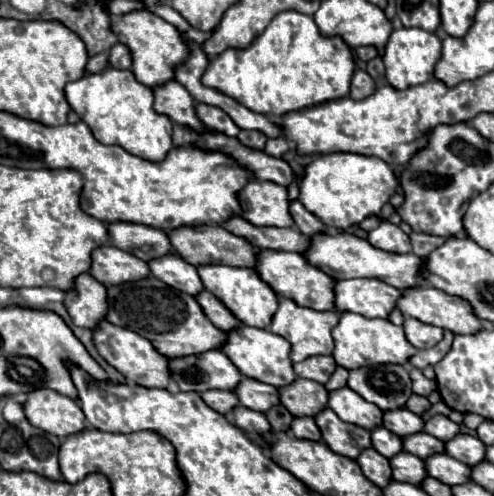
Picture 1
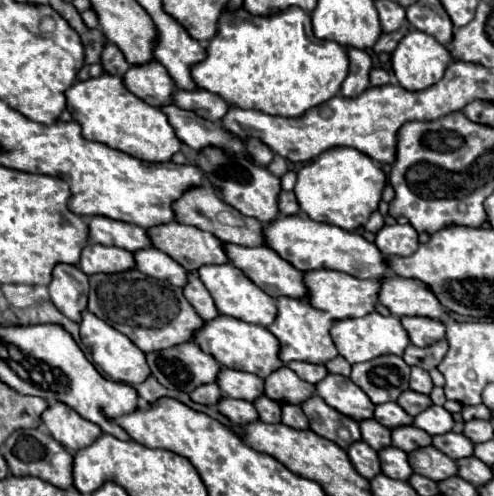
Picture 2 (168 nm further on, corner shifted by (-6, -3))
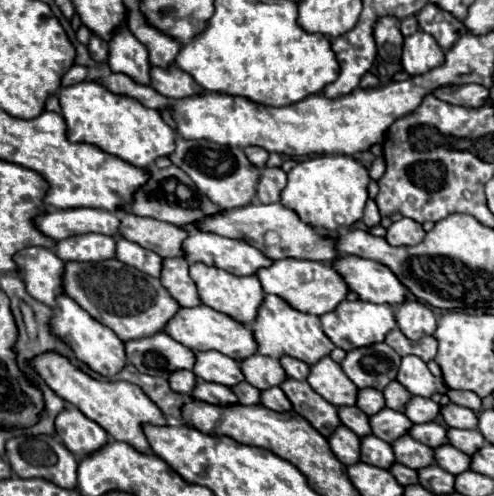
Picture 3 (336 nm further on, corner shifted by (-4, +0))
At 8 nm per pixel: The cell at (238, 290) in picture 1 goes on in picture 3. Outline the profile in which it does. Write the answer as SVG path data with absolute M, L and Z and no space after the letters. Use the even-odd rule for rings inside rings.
M191 264L189 266L189 274L197 284L197 292L203 304L215 308L217 312L223 312L227 316L231 316L233 320L241 322L243 326L251 326L255 316L257 316L257 308L263 300L263 290L261 284L257 282L257 276L235 276L231 272L213 268L213 266L205 266L205 264Z

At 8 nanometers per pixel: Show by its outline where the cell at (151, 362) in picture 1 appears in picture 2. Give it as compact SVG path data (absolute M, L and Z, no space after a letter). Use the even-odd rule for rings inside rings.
M83 311L83 321L81 321L81 341L85 347L91 347L91 355L95 363L101 367L103 373L107 373L113 381L129 383L129 385L139 385L147 377L151 377L151 369L147 365L145 353L123 333L117 329L111 329L105 321L95 317L91 311Z

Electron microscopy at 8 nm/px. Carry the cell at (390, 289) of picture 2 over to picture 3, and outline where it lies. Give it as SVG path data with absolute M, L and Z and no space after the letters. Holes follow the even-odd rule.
M337 256L329 262L341 280L347 284L351 292L355 292L361 300L375 304L391 304L397 306L405 300L405 286L397 280L397 276L383 264L357 256Z

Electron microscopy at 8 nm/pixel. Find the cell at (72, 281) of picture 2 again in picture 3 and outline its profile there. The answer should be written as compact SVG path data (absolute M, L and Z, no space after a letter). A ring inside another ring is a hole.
M31 246L19 250L13 260L17 262L17 274L23 276L27 292L43 302L45 306L55 306L55 296L63 294L61 290L61 270L63 260L59 260L51 250Z

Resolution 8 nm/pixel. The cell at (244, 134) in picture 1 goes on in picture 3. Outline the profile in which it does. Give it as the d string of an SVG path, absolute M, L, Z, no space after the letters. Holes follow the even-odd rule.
M247 146L243 152L249 158L249 162L253 162L253 166L257 166L259 170L265 168L265 162L267 162L267 156L269 156L267 150L263 150L259 146Z

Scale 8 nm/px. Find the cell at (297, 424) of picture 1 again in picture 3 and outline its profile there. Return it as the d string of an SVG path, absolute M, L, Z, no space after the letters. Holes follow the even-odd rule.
M277 386L261 392L261 404L265 404L267 408L271 408L275 412L287 412L287 410L291 410L291 402L283 394L283 390L277 388Z

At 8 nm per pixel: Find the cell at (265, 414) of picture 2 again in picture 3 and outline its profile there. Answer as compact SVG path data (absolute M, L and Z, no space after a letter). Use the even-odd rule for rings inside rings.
M239 382L231 390L239 398L241 404L257 404L259 402L259 390L255 386L249 386L247 382Z

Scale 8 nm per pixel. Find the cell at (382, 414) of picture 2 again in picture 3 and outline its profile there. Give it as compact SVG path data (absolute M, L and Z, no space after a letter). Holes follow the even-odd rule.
M369 388L369 390L359 390L355 406L361 408L367 416L373 416L373 414L377 414L381 408L385 408L385 398L383 398L383 394L381 394L379 390L373 390L373 388Z

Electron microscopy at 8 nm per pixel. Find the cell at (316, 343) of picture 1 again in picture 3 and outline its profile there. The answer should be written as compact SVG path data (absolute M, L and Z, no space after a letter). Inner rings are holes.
M267 294L257 310L257 318L251 326L253 338L257 342L257 354L281 358L281 356L293 356L297 360L303 360L305 364L315 364L323 356L329 356L335 344L325 336L321 330L319 316L313 314L301 314L299 310L293 310L285 300Z

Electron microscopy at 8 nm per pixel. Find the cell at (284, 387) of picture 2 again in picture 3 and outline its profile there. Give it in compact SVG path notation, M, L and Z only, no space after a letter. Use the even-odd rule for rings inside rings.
M253 354L245 360L241 360L239 368L243 372L245 382L249 382L251 386L255 386L259 390L279 386L287 378L287 374L281 368L277 358L269 358L269 356L261 356L261 354Z

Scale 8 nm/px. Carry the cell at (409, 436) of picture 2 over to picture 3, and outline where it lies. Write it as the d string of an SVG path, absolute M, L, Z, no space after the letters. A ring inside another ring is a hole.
M379 410L377 414L369 416L369 426L373 436L385 440L385 442L393 442L399 436L407 434L407 430L411 428L409 418L403 412L395 412L395 410Z

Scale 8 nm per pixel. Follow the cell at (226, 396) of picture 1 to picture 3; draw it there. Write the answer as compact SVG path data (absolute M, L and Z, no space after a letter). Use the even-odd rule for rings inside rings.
M175 370L173 374L169 374L169 386L173 392L179 392L179 394L189 394L193 388L195 388L195 374L191 370Z

